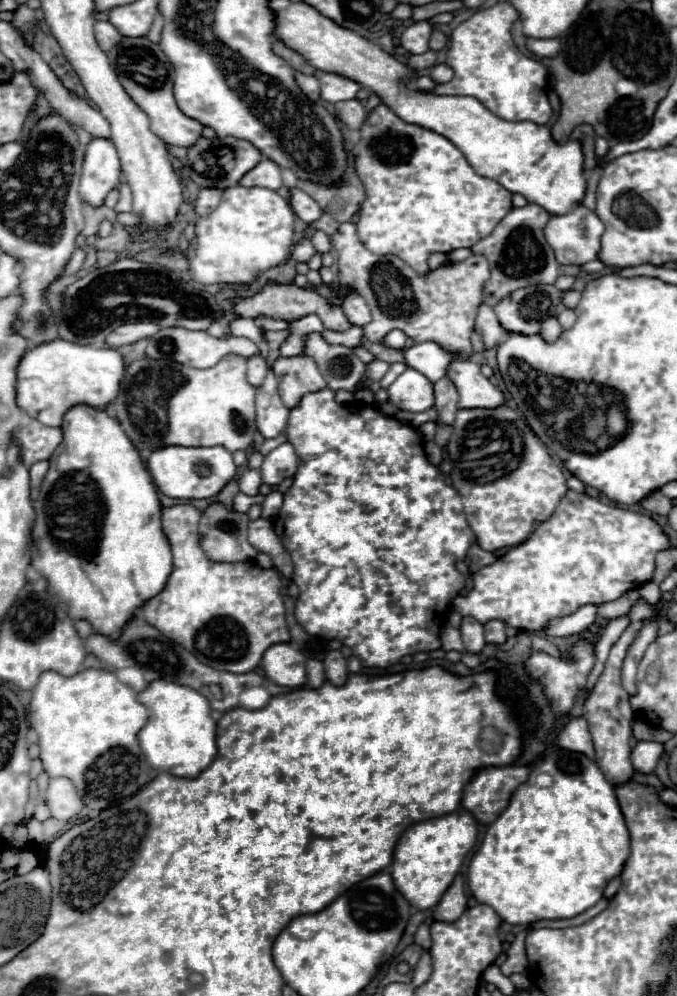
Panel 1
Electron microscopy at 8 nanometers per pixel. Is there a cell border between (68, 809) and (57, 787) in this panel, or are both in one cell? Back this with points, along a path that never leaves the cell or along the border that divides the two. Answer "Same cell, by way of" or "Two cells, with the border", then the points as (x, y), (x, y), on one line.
Same cell, by way of (63, 797)

